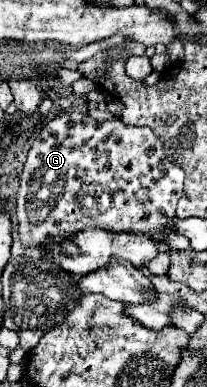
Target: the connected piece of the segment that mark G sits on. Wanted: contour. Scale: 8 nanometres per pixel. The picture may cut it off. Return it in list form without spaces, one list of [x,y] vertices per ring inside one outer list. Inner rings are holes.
[[[69,113],[49,121],[35,141],[27,155],[17,195],[19,239],[25,247],[37,249],[55,237],[61,239],[61,247],[69,255],[75,255],[77,247],[71,243],[71,237],[85,227],[141,233],[153,239],[163,239],[169,233],[167,225],[175,217],[185,173],[165,159],[165,147],[149,127],[129,127],[117,117],[95,121],[89,115]]]

